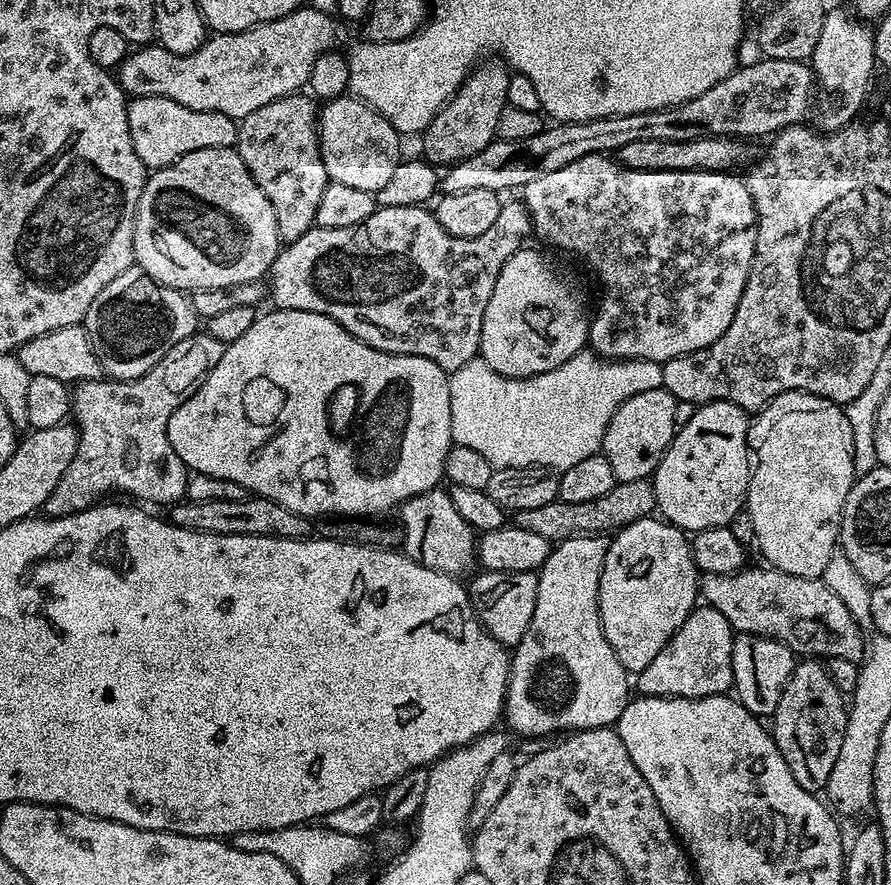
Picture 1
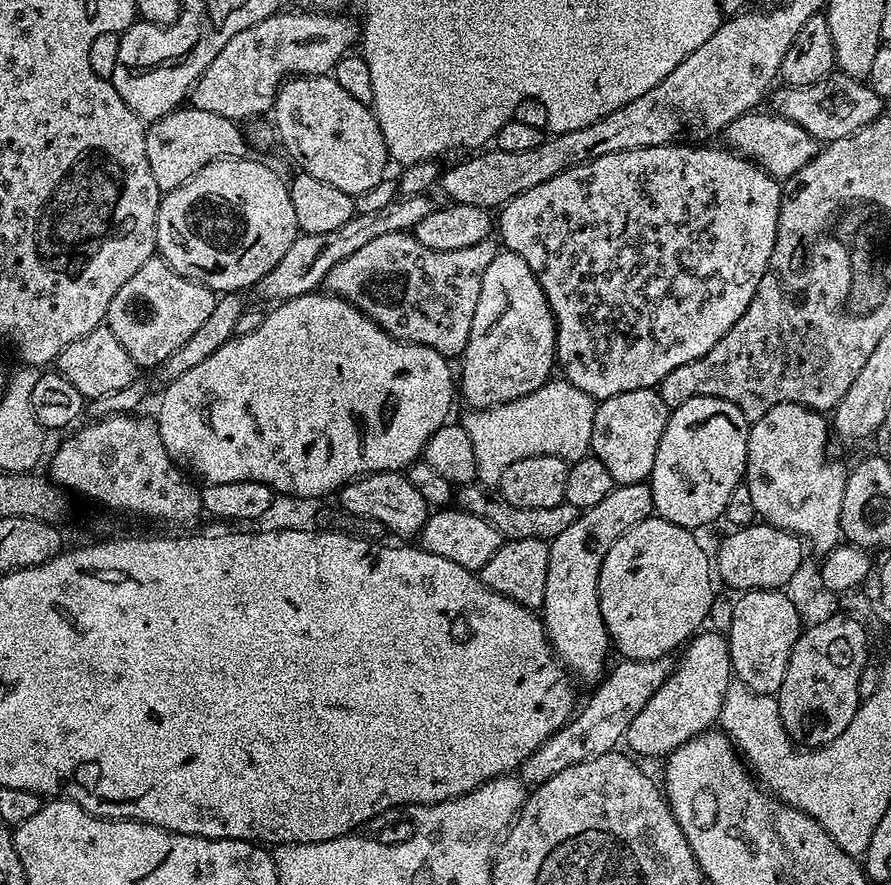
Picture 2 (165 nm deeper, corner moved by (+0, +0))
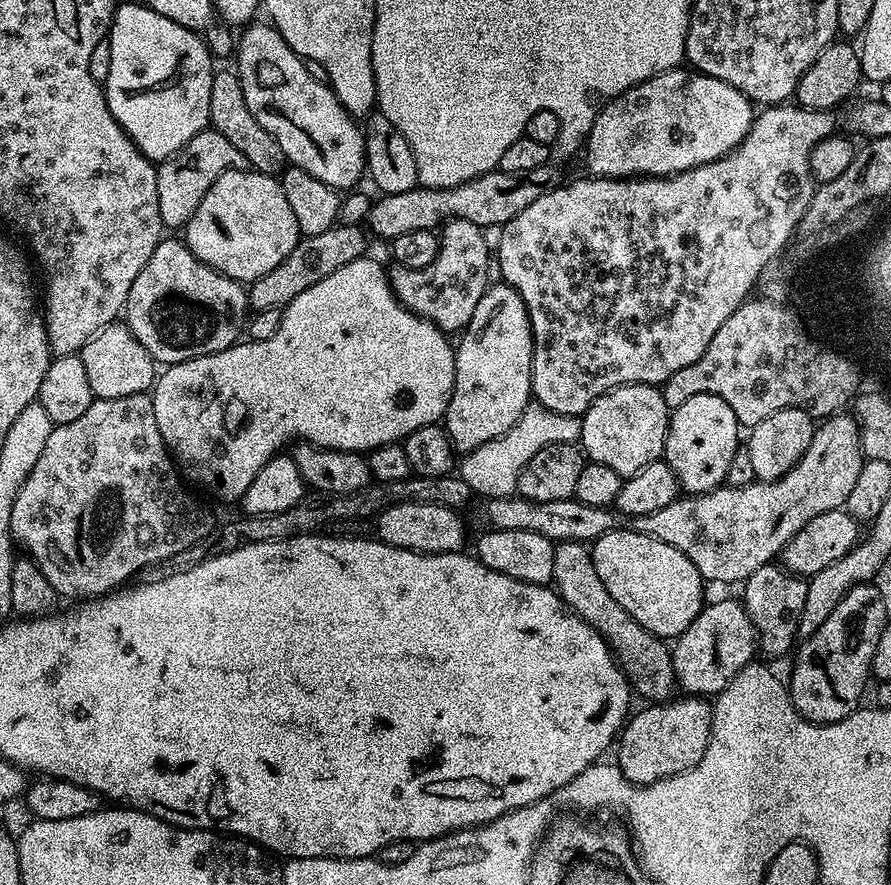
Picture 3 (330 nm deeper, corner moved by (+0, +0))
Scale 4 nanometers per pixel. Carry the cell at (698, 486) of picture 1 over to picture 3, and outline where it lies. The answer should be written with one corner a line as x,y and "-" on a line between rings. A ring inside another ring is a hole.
694,394
671,413
662,459
674,470
685,493
710,492
725,483
726,470
730,470
730,462
741,444
742,426
734,410
714,394

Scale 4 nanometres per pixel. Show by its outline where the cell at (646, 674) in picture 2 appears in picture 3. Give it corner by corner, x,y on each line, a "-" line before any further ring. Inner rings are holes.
716,600
705,603
700,613
681,636
675,637
671,645
672,665
681,693
701,698
715,697
723,690
730,678
742,670
742,666
753,663
758,652
756,628
750,622
743,603
736,600

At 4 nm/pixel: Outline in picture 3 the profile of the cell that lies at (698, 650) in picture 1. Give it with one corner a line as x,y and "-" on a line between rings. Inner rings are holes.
685,695
684,700
673,698
663,704
649,703
640,713
625,723
615,749
620,773
632,784
653,784
662,778
682,774
706,754
712,729
712,704
707,699

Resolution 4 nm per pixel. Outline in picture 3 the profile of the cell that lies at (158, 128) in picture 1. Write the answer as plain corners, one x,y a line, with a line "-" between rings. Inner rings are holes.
209,126
203,132
194,134
182,150
178,150
170,158
159,161
156,169
158,178
158,210
162,214
162,222
165,229
183,229
188,219
198,208
198,202
206,198
206,190
214,186
214,182
222,174
226,174
231,168
234,170
245,170
249,162
242,151
236,150
229,139
216,132
216,129

